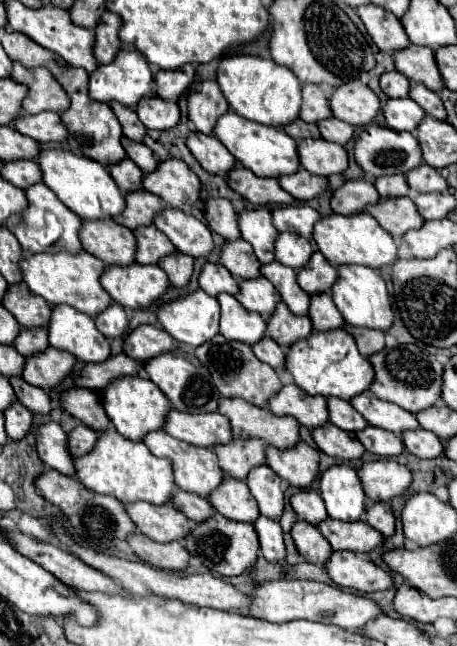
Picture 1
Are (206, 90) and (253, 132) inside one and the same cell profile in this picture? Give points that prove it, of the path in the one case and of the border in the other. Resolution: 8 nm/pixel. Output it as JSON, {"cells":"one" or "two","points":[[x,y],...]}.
{"cells":"two","points":[[213,135],[214,126],[216,125],[217,119],[220,118],[222,114],[228,112],[229,109]]}

